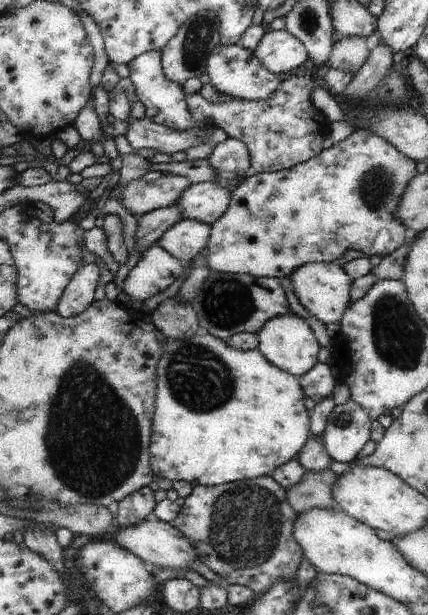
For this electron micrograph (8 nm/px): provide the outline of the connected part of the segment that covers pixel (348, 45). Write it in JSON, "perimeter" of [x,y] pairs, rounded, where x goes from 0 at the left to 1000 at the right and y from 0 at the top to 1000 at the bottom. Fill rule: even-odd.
{"perimeter":[[[797,60],[773,73],[759,104],[792,115],[829,119],[860,94],[862,80],[848,60]]]}

